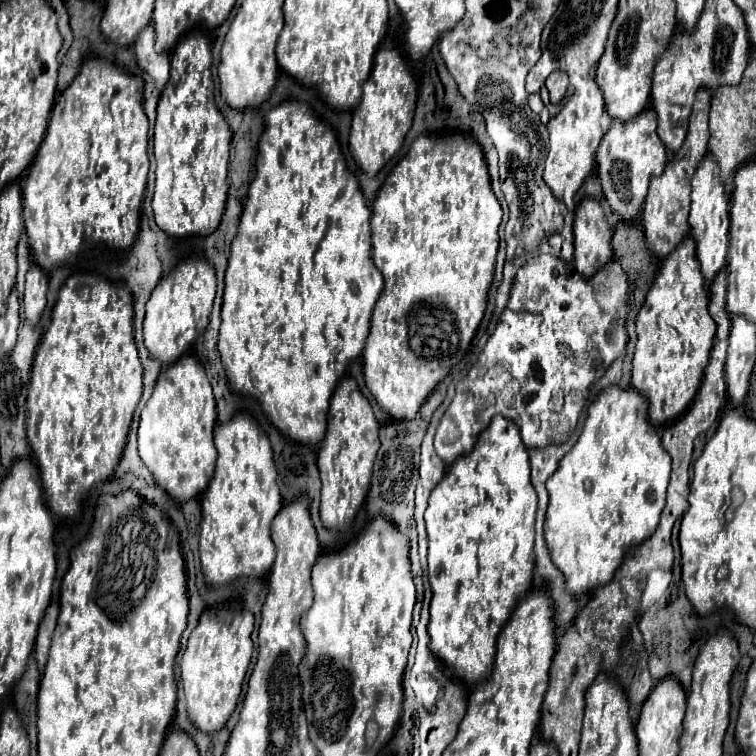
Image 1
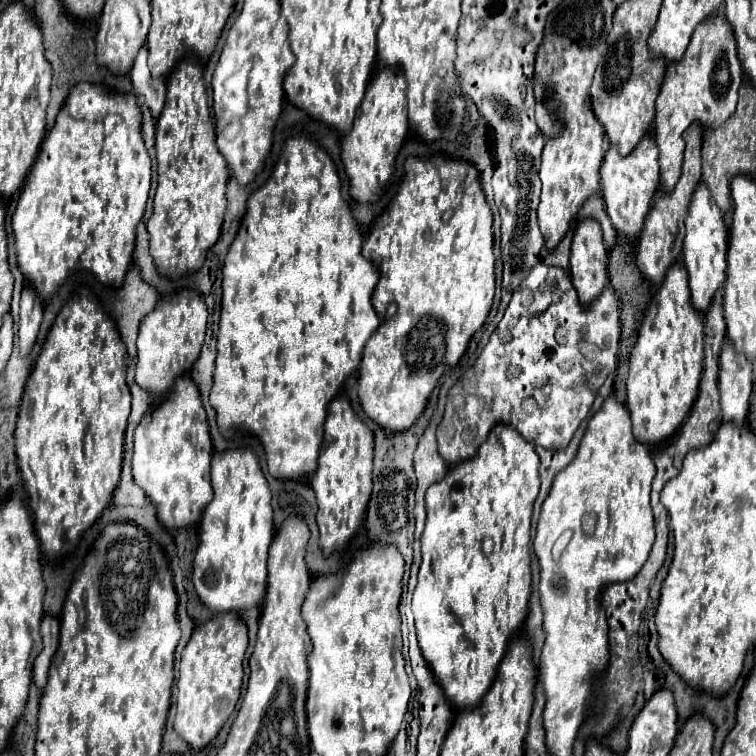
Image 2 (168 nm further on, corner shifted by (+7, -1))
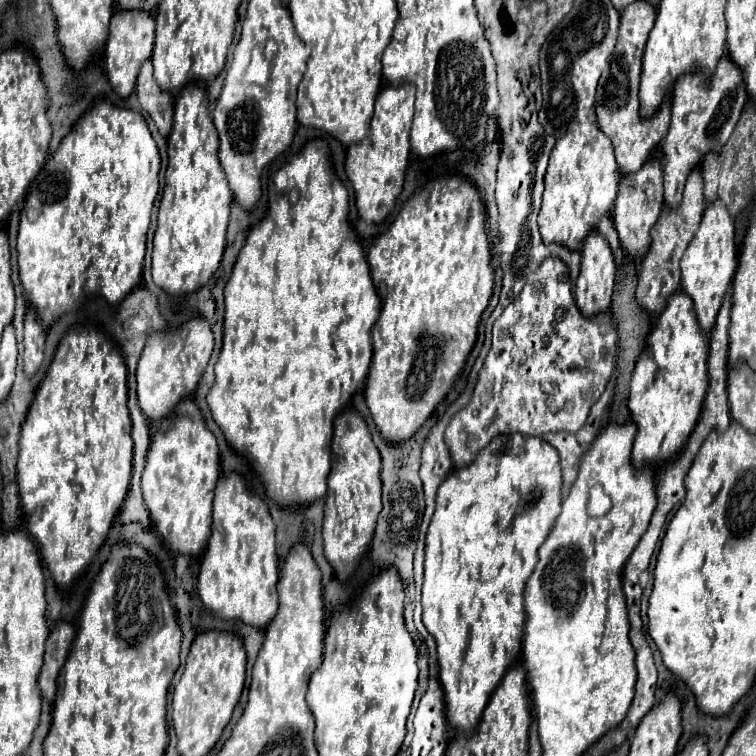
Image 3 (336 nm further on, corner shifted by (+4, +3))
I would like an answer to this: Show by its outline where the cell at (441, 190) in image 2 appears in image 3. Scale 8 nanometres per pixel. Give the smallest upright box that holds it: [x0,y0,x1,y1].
[366,176,494,444]

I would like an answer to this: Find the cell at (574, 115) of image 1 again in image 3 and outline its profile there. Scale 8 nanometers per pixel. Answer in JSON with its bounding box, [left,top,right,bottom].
[538,106,620,250]

